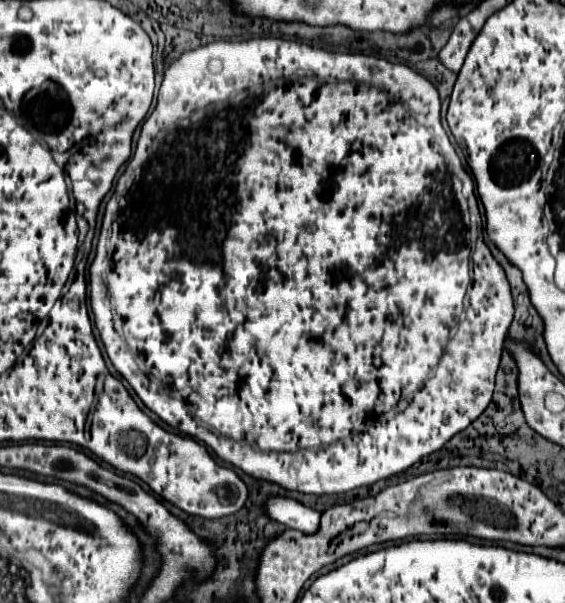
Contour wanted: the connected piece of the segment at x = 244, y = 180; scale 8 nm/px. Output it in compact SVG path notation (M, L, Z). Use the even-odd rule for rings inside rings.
M254 38L254 40L246 40L246 42L212 42L212 44L200 46L196 50L184 52L164 72L164 80L162 80L162 86L158 92L156 108L141 126L136 152L128 160L128 166L126 166L122 180L124 180L126 188L124 188L124 192L120 192L120 188L118 188L106 206L104 224L102 224L102 232L100 232L98 246L96 246L96 258L90 266L90 306L92 306L94 318L96 318L96 328L100 330L108 358L112 360L114 368L130 382L130 386L134 388L138 398L154 414L158 414L168 426L180 430L186 436L192 436L192 438L204 442L224 462L244 470L246 474L250 474L254 478L276 482L276 484L284 486L286 490L298 490L304 494L318 494L318 496L320 494L344 494L348 490L354 490L360 486L370 486L378 480L384 480L388 476L404 472L420 458L440 450L454 434L468 428L490 404L492 392L494 392L494 376L496 376L496 370L500 364L500 354L504 348L504 340L506 340L510 322L514 318L512 294L510 294L510 286L508 286L504 270L492 258L488 246L484 244L478 200L474 196L474 182L468 176L468 172L464 170L454 146L450 144L450 140L444 134L444 128L440 124L438 90L422 74L410 70L408 66L390 64L388 60L374 58L374 56L322 52L322 48L312 48L306 44L296 44L296 42L288 42L288 40L276 40L276 38ZM230 94L238 96L238 108L234 106L234 102L220 102L220 100L226 100ZM226 260L228 260L228 300L226 300Z

